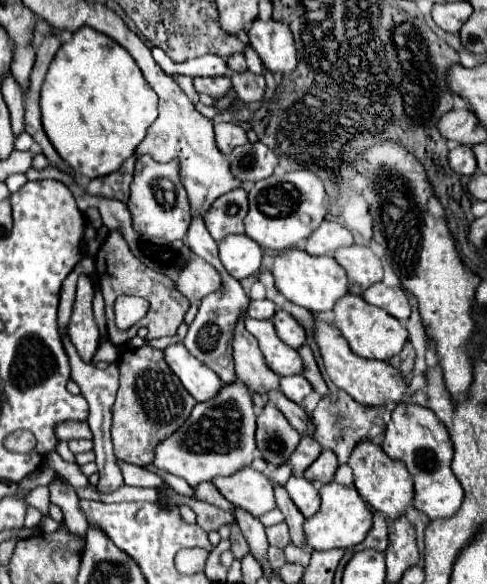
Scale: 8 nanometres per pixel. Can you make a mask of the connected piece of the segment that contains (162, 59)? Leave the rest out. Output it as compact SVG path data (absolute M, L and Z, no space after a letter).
M151 47L151 51L153 51L153 59L159 63L159 67L169 75L183 73L189 77L215 77L215 75L227 75L227 71L229 71L227 61L215 53L209 53L209 55L185 61L185 63L173 63L163 53L163 49Z

